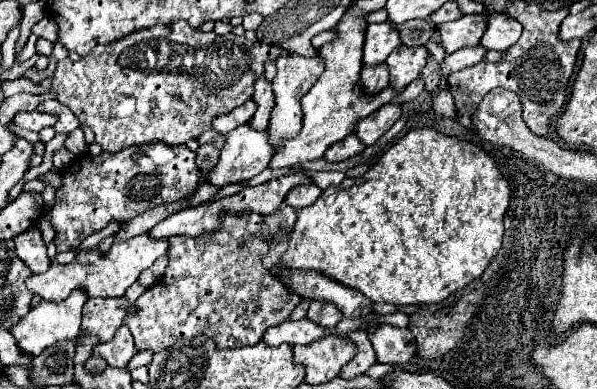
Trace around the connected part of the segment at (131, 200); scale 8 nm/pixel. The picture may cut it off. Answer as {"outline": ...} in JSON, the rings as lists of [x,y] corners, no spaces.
{"outline":[[[148,143],[144,147],[128,147],[126,151],[106,153],[102,151],[98,157],[80,155],[74,159],[70,167],[66,167],[62,175],[62,187],[56,189],[56,201],[50,207],[48,215],[56,229],[56,247],[58,251],[70,251],[80,245],[88,235],[104,229],[110,221],[130,221],[138,213],[144,213],[160,203],[178,201],[196,191],[200,181],[200,171],[196,167],[196,153],[186,145],[166,145],[166,143]]]}

